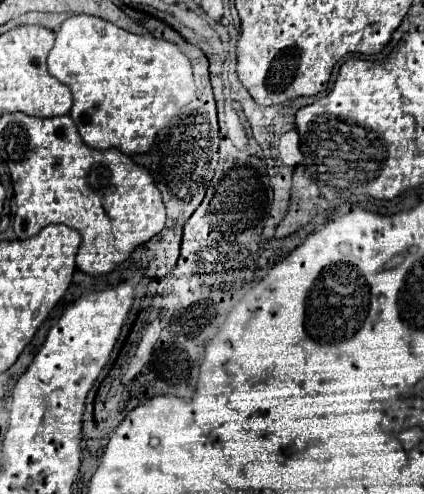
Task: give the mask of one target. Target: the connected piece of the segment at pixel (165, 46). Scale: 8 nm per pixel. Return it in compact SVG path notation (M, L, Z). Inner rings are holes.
M70 16L56 32L56 44L48 54L48 72L72 90L74 106L70 116L86 144L92 148L118 148L126 154L148 152L158 130L164 128L194 96L194 74L190 58L172 42L154 36L140 36L116 24L88 16Z

